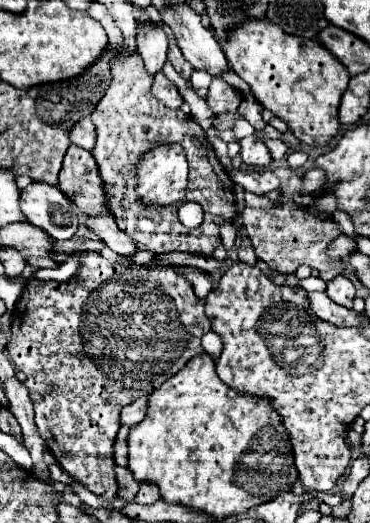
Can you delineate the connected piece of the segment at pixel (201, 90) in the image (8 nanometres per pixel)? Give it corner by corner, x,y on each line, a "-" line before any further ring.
193,72
193,76
191,76
191,86
193,86
193,90
199,94
199,98
207,100
209,84
211,84
211,76
209,76
209,74
205,74
205,72

